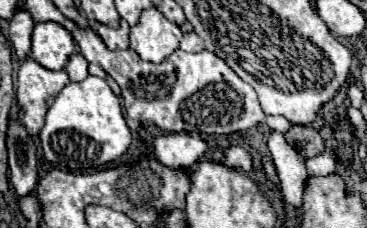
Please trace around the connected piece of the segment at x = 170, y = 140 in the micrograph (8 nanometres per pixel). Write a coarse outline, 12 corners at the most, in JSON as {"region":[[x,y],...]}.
{"region":[[198,134],[154,138],[154,156],[170,168],[190,168],[208,150]]}

